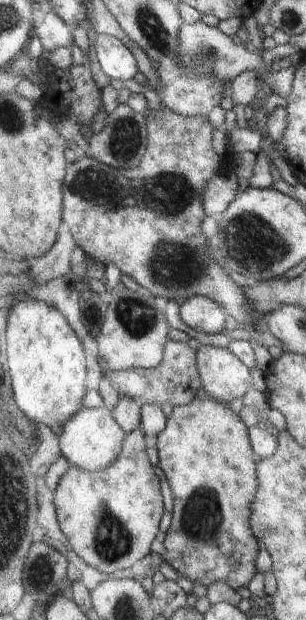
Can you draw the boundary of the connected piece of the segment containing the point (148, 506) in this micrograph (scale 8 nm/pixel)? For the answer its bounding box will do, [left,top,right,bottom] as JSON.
[54,429,166,573]

